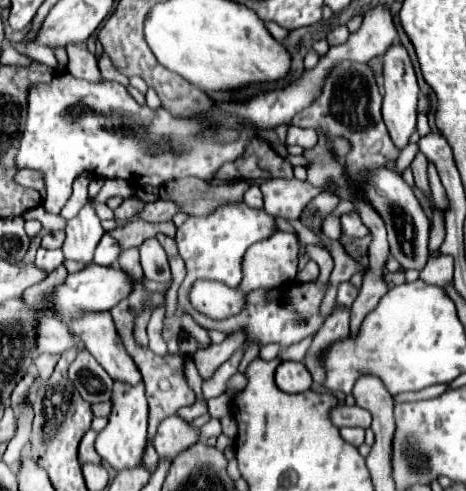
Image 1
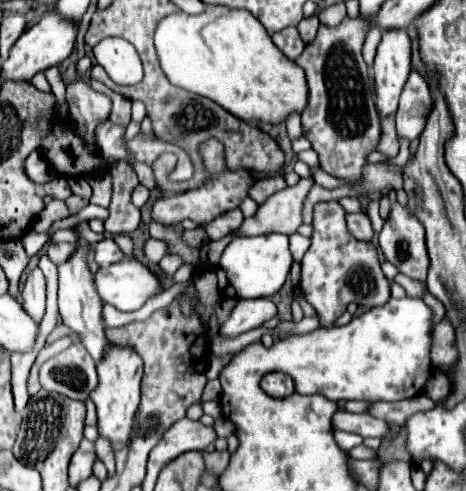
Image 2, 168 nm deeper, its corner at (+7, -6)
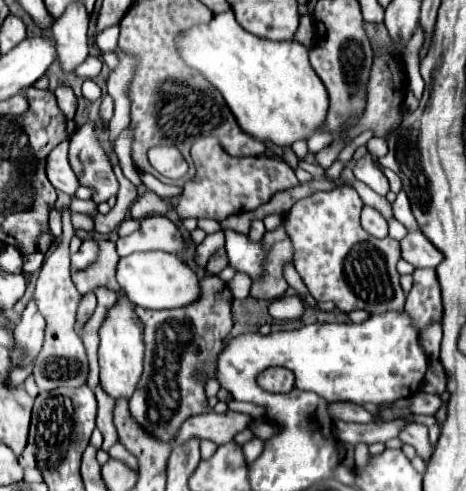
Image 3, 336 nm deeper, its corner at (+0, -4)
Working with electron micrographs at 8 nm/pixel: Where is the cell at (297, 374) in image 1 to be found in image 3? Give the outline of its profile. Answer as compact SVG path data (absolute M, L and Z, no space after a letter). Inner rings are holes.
M281 366L275 368L267 368L265 372L261 372L257 376L257 384L265 390L265 392L289 392L295 386L295 376Z

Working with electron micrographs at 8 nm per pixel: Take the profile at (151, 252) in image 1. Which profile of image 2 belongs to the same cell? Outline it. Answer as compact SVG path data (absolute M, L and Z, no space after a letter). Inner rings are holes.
M148 238L144 244L144 256L148 260L148 264L158 264L166 254L166 244L162 240L154 240Z

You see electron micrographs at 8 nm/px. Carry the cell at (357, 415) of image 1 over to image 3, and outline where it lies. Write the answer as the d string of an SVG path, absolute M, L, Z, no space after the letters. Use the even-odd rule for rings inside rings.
M411 424L411 426L403 428L403 432L399 434L399 438L401 438L403 444L411 444L425 462L431 458L433 444L429 442L427 426L423 426L423 424Z

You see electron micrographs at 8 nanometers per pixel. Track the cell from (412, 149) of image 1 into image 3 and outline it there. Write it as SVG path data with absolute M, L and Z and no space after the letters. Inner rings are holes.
M391 218L391 220L389 220L389 236L395 238L395 240L403 240L403 238L407 236L407 228L405 228L399 220Z

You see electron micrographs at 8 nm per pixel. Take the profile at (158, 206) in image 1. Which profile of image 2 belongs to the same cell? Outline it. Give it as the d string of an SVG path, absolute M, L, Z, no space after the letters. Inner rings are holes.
M208 140L200 146L200 152L202 152L202 158L206 162L208 172L212 174L210 182L206 182L204 186L200 186L196 190L188 190L188 192L182 192L182 194L174 194L174 196L166 196L166 198L156 200L154 206L152 206L152 220L154 222L170 226L170 224L182 222L184 218L190 218L190 220L194 220L202 226L202 224L214 220L216 216L224 214L226 210L238 208L238 204L246 198L246 192L254 184L254 178L246 170L238 170L238 172L228 172L226 170L224 156L222 156L224 148L220 146L220 142Z

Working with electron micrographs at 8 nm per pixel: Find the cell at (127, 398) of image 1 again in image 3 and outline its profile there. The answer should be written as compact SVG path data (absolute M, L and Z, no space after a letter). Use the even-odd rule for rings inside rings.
M119 290L119 298L115 306L109 308L99 334L99 368L101 368L101 384L109 396L115 400L119 398L131 398L131 392L135 390L135 384L143 370L143 322L137 318L133 310L133 302L125 296L123 290Z

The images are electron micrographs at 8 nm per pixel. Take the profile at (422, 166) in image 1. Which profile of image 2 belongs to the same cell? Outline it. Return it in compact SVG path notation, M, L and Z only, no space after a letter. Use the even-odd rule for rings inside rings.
M412 70L404 86L404 94L400 96L400 108L396 112L398 136L406 140L418 138L426 128L426 120L432 112L432 104L434 102L426 78Z

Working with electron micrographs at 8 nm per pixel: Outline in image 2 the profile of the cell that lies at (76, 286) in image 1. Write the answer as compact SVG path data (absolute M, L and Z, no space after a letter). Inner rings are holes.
M122 260L116 264L110 264L106 268L98 268L94 274L94 286L104 304L112 304L114 308L122 312L134 312L142 308L142 304L156 292L160 292L160 282L158 278L140 262L136 260Z

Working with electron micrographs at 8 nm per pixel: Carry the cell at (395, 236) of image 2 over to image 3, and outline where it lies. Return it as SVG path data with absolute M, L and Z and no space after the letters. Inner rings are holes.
M409 232L401 240L401 256L415 268L437 268L443 262L443 254L421 232Z

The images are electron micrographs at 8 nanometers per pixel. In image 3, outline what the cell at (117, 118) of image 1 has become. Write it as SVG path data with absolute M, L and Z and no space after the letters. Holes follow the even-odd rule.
M155 146L149 150L149 162L167 178L181 178L187 172L187 162L175 146Z

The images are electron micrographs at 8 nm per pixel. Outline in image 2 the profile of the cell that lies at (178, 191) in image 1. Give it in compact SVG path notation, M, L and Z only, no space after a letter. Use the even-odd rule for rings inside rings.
M281 174L258 179L249 190L248 196L257 204L262 205L270 196L287 187L285 178Z

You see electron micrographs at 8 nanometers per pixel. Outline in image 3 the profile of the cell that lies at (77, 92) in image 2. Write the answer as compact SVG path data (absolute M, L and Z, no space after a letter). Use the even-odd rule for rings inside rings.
M85 124L69 140L69 164L81 186L91 188L95 204L109 200L117 194L117 180L107 154L97 142L97 124Z

